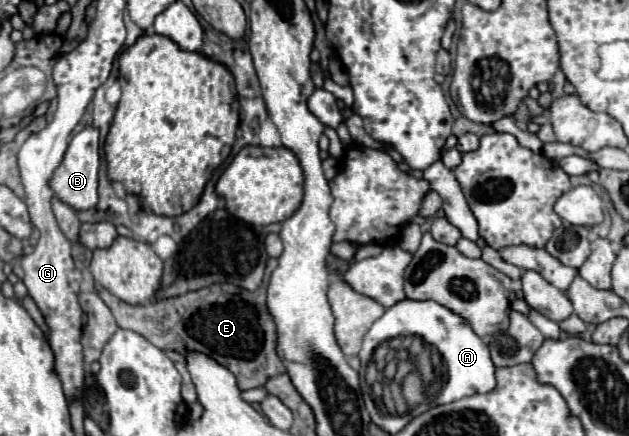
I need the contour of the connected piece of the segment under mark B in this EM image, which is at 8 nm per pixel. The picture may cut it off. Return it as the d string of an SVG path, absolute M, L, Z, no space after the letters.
M90 126L78 132L70 140L66 156L58 166L58 170L54 172L54 178L50 184L54 194L62 202L74 206L76 210L88 210L98 204L98 172L100 172L100 132L98 128Z

